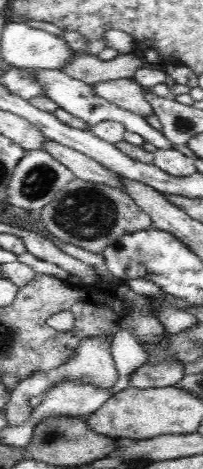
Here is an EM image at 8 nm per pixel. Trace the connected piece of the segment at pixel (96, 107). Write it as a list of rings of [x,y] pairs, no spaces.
[[[23,69],[23,72],[29,72],[29,74],[33,74],[33,76],[39,80],[39,84],[41,84],[41,88],[43,88],[43,95],[55,101],[57,107],[63,108],[65,111],[73,114],[73,116],[83,120],[83,122],[87,122],[89,127],[86,129],[89,129],[89,132],[92,131],[92,127],[96,123],[105,120],[113,120],[122,123],[127,131],[141,134],[146,142],[152,143],[156,148],[169,150],[176,149],[174,143],[169,141],[169,139],[163,135],[161,130],[153,128],[141,114],[133,113],[132,111],[115,105],[113,102],[105,98],[101,98],[101,96],[95,92],[93,86],[67,75],[63,70]]]

